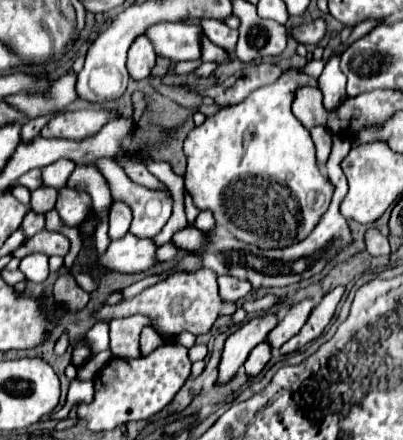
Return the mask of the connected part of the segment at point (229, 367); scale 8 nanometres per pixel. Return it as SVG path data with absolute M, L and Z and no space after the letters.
M266 313L260 317L252 317L246 323L242 323L228 339L224 345L224 353L222 353L222 361L220 361L220 373L218 373L218 383L226 383L230 381L236 371L244 365L246 357L250 355L250 351L266 341L268 333L278 325L278 317L274 313Z

